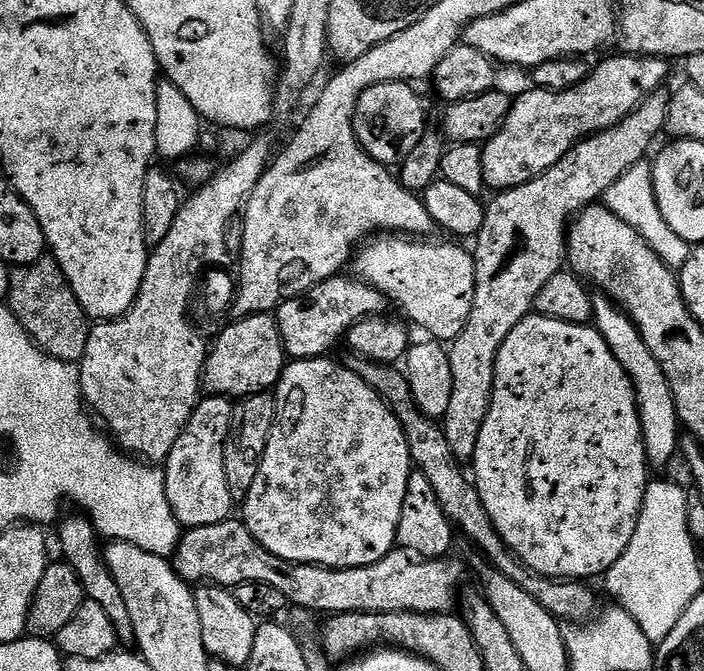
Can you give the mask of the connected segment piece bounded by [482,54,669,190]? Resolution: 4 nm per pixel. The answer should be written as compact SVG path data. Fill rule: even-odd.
M619 54L608 56L597 68L593 67L586 79L578 86L561 92L547 92L545 88L533 87L532 92L524 92L512 101L510 114L504 125L483 145L482 170L484 183L489 189L503 190L517 188L534 178L541 176L550 166L561 160L575 144L579 144L585 136L595 136L597 132L613 128L618 122L627 118L633 110L640 108L655 92L665 87L664 79L668 76L667 59L659 56L633 56Z

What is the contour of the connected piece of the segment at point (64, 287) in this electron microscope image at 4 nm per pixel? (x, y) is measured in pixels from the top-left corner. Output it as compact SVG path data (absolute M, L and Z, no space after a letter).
M41 258L21 268L13 267L6 303L26 334L47 356L78 362L86 354L90 321L56 260Z

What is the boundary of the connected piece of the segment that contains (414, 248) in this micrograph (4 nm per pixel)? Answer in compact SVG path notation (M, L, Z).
M380 234L369 239L355 253L355 275L366 284L377 288L385 298L392 300L409 316L407 319L413 325L417 324L424 332L429 332L436 342L451 342L462 334L466 322L470 318L470 310L474 306L474 290L476 289L476 261L473 253L459 248L459 243L431 244L428 238L409 238L399 234Z

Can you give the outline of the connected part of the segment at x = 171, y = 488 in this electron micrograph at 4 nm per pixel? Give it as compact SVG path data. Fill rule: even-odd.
M205 395L197 404L186 430L174 442L168 459L163 461L166 498L185 529L214 526L233 515L234 501L226 486L224 447L232 425L233 401L227 396Z

